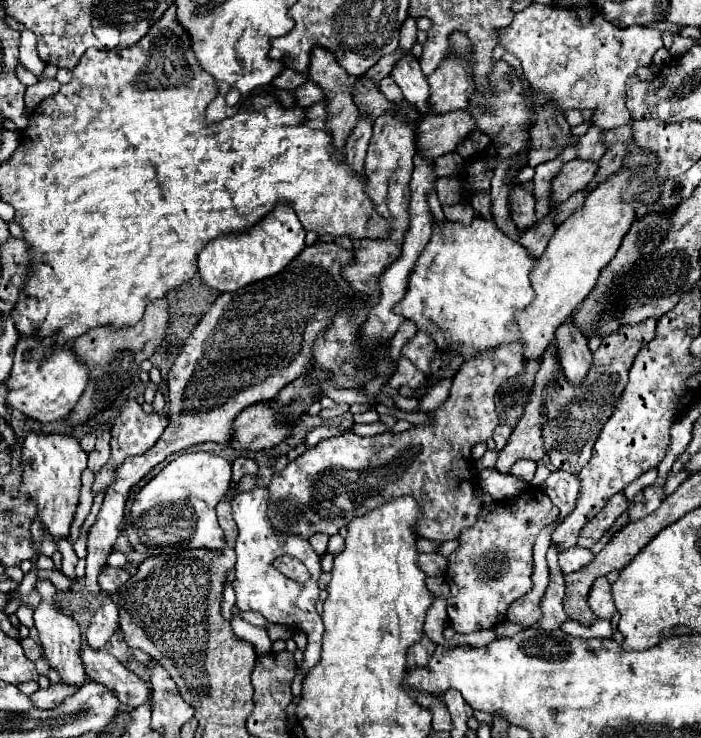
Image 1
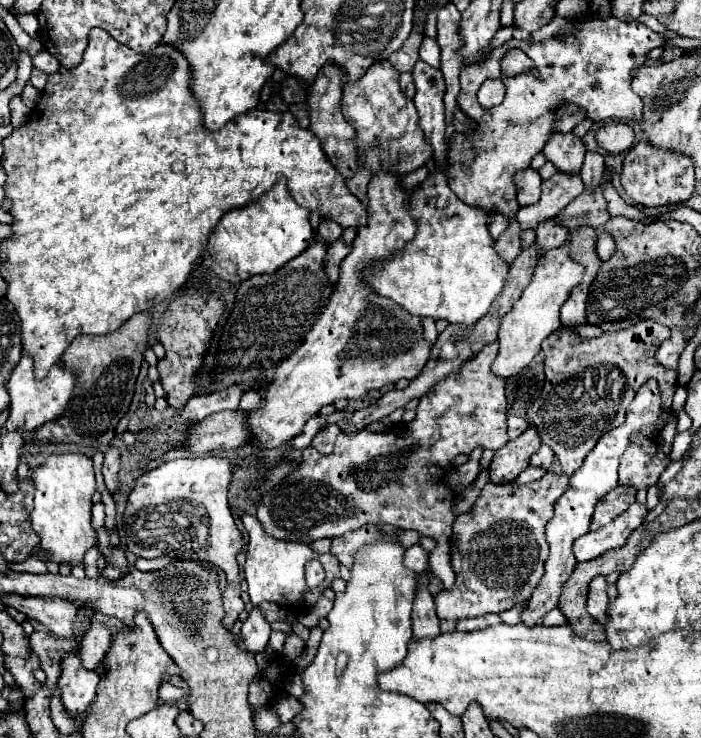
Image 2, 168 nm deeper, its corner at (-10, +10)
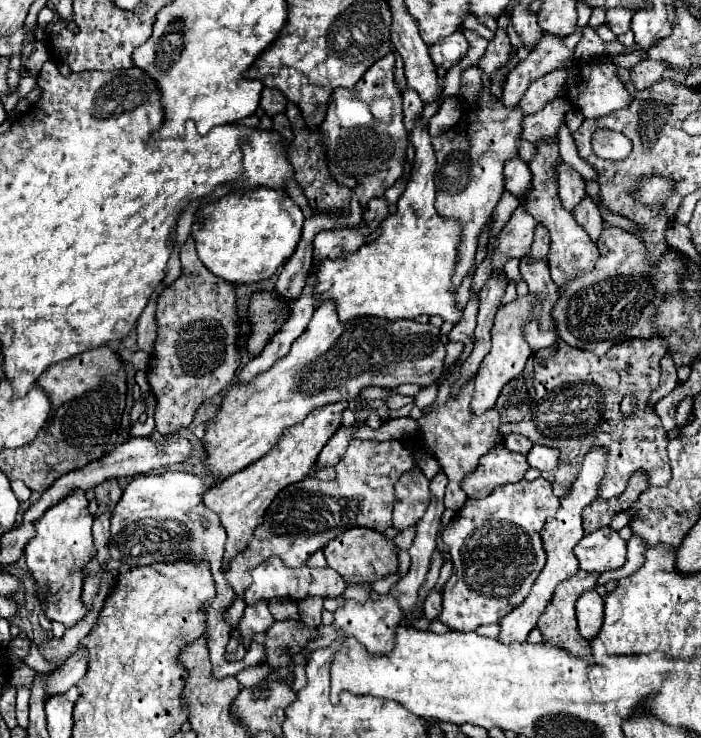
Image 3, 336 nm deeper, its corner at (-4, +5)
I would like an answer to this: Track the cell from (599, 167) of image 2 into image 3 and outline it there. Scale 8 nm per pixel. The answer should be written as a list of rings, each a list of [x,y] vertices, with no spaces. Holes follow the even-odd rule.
[[[588,194],[582,198],[582,202],[578,202],[578,206],[574,206],[572,216],[590,234],[590,238],[596,242],[596,238],[600,236],[600,232],[604,228],[604,222],[600,218],[600,212],[598,212],[594,200]]]

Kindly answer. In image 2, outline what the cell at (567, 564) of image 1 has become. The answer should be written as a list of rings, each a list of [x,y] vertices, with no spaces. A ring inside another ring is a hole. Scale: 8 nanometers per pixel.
[[[634,503],[628,511],[616,517],[612,523],[604,525],[602,529],[588,531],[586,535],[574,541],[574,555],[578,561],[590,561],[604,555],[610,549],[620,549],[626,545],[628,535],[642,525],[648,509],[640,503]]]

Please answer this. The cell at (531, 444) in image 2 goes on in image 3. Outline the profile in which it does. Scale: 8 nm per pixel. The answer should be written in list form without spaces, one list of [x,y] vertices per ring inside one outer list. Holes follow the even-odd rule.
[[[496,446],[484,454],[478,468],[464,478],[462,490],[468,498],[486,498],[494,488],[522,480],[528,468],[524,454],[514,454],[512,450],[506,450],[506,446]]]

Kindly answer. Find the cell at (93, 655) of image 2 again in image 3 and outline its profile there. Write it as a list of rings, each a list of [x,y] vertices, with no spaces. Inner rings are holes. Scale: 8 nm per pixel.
[[[78,650],[74,652],[62,666],[60,670],[56,670],[46,686],[46,694],[64,694],[66,690],[70,690],[72,686],[76,686],[86,674],[86,650]]]

